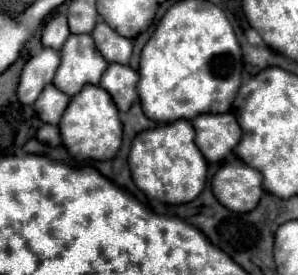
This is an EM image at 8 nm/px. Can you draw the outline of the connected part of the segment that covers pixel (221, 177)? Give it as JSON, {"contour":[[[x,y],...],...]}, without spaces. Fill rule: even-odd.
{"contour":[[[239,158],[225,162],[213,178],[213,194],[225,208],[247,214],[263,196],[261,174]]]}

